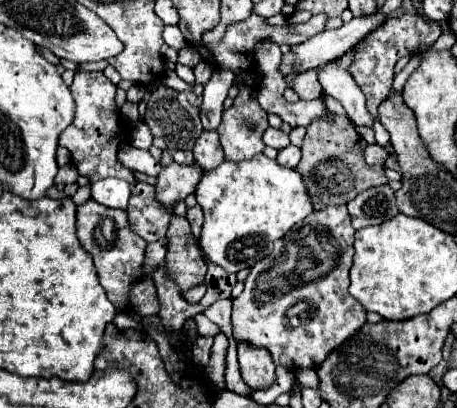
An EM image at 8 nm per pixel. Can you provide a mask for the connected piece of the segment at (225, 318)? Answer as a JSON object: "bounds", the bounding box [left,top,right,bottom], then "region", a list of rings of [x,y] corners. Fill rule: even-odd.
{"bounds":[204,299,234,341],"region":[[[222,299],[222,301],[216,301],[216,303],[212,303],[206,311],[204,311],[204,315],[212,321],[212,323],[216,323],[224,333],[226,333],[226,337],[228,337],[228,341],[234,341],[234,337],[232,337],[232,299]]]}

